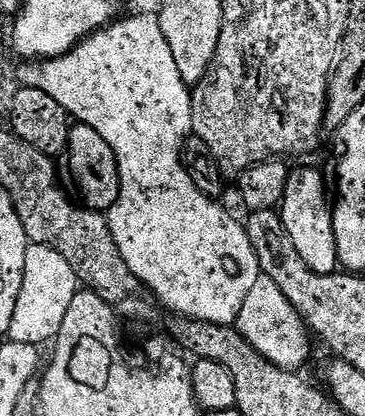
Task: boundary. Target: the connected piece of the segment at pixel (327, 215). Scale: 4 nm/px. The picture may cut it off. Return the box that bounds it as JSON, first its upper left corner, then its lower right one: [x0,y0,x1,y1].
[279,168,338,274]

